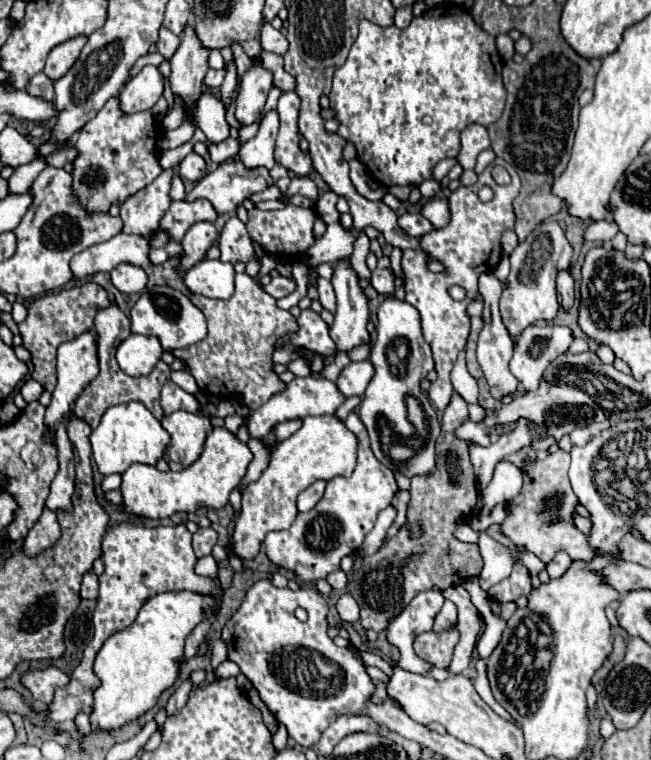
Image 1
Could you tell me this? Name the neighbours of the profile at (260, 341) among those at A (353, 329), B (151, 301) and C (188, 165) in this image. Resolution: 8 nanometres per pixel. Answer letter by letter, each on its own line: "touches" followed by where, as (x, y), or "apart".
A: apart
B: touches (188, 345)
C: apart

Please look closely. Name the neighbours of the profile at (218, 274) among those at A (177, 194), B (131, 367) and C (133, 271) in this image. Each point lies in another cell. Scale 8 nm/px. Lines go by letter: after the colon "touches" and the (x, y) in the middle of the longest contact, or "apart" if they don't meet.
A: apart
B: apart
C: apart

